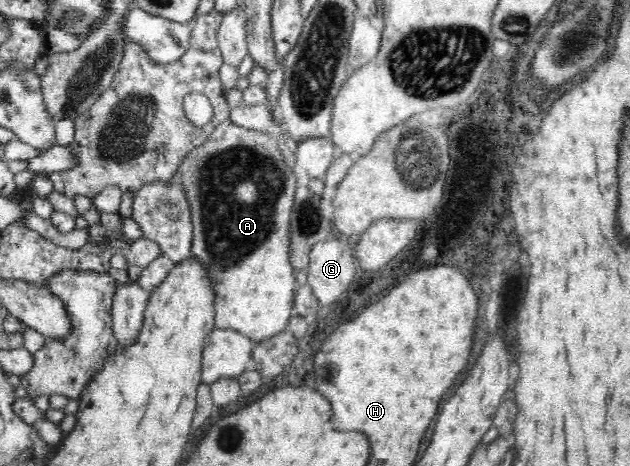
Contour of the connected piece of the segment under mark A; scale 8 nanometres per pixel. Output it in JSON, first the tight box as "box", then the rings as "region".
{"box":[178,120,297,342],"region":[[[229,120],[220,122],[205,144],[183,158],[178,180],[187,189],[191,207],[191,255],[197,255],[207,265],[211,285],[215,289],[215,327],[239,331],[253,342],[271,338],[285,330],[297,288],[288,247],[297,181],[275,137],[265,131],[237,126]]]}

